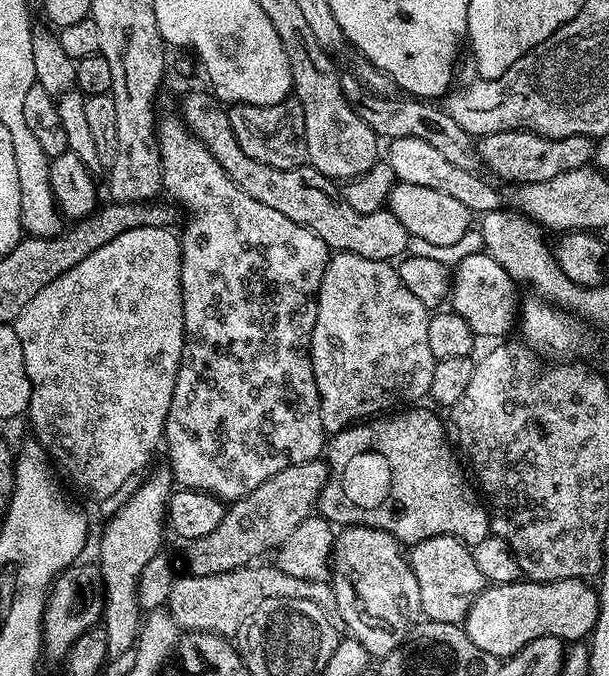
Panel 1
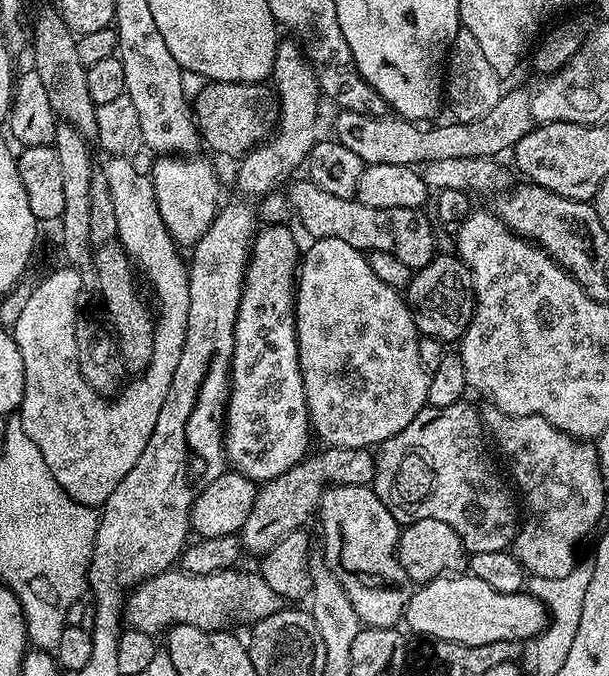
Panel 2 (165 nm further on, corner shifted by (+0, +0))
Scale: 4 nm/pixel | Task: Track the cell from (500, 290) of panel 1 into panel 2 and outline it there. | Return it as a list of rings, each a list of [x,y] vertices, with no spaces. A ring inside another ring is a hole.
[[[437,254],[427,266],[413,275],[406,289],[406,299],[416,331],[421,336],[429,336],[441,342],[459,341],[472,317],[472,275],[459,256]]]

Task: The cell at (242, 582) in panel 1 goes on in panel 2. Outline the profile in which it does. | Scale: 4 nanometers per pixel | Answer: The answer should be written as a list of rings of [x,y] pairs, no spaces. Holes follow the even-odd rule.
[[[172,568],[166,572],[151,576],[137,584],[128,596],[125,597],[124,620],[129,627],[134,627],[142,633],[151,636],[167,631],[173,625],[197,626],[199,629],[223,631],[236,626],[238,622],[253,623],[262,618],[269,617],[280,611],[284,606],[281,596],[270,589],[264,579],[257,573],[246,574],[239,569],[228,569],[208,575],[187,575],[186,572]]]

